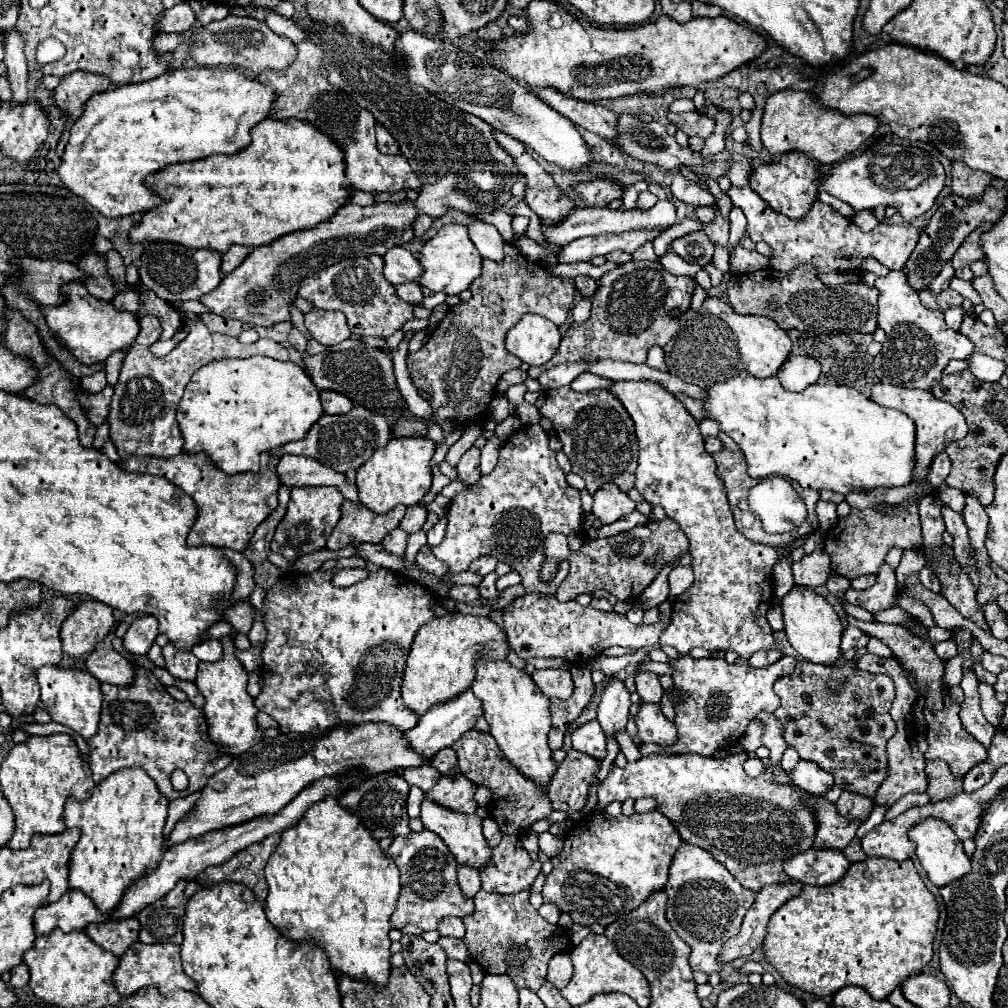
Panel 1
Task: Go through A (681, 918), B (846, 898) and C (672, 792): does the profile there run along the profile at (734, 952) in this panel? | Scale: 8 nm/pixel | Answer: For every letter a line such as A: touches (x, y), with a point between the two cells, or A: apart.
A: touches (739, 930)
B: touches (775, 911)
C: touches (773, 883)

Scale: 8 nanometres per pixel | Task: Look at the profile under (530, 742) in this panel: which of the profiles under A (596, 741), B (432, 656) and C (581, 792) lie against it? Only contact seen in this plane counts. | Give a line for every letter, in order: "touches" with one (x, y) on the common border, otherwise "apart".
A: apart
B: touches (484, 657)
C: touches (551, 776)

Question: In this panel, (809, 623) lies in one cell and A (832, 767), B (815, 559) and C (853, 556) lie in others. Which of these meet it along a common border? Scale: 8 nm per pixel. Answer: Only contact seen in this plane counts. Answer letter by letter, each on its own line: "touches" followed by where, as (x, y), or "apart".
A: touches (818, 663)
B: touches (803, 584)
C: apart

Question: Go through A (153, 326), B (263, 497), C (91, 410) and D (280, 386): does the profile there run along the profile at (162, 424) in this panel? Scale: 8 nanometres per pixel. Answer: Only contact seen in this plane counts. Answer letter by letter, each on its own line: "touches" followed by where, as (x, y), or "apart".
A: touches (141, 344)
B: touches (152, 456)
C: touches (109, 404)
D: touches (207, 364)

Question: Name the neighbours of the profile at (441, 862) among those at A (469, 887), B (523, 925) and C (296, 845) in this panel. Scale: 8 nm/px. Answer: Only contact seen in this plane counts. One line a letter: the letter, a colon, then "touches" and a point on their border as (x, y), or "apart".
A: touches (459, 885)
B: touches (473, 909)
C: touches (400, 886)

